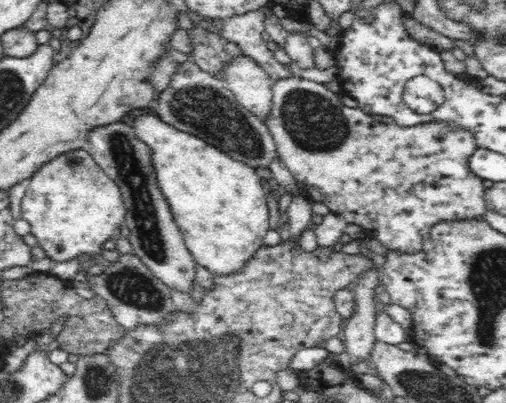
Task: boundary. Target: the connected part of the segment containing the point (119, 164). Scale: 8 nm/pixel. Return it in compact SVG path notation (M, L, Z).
M120 121L95 127L82 149L92 154L95 162L120 188L126 210L123 225L130 229L128 239L133 253L169 290L190 294L196 277L195 259L186 247L180 226L176 224L170 206L158 187L150 146L136 136L132 126Z

